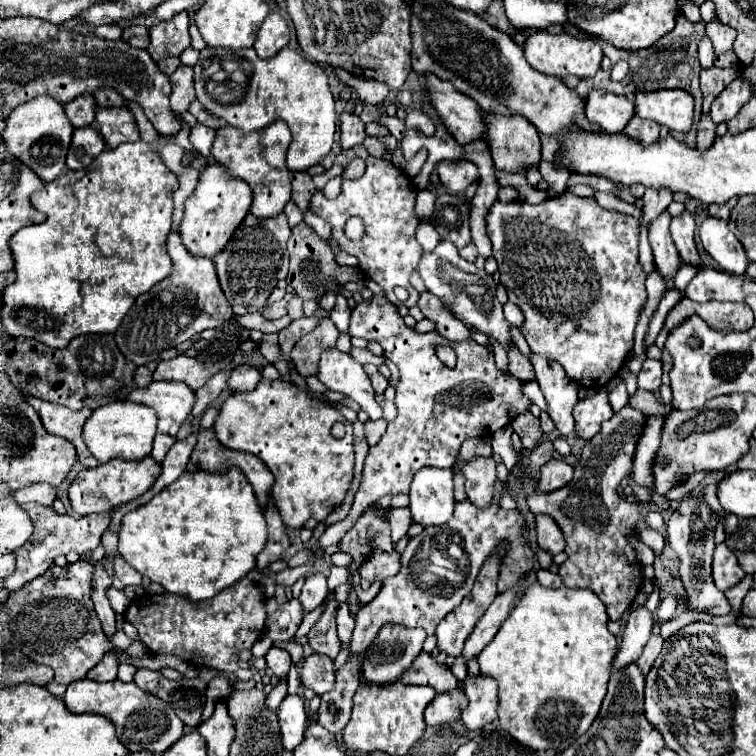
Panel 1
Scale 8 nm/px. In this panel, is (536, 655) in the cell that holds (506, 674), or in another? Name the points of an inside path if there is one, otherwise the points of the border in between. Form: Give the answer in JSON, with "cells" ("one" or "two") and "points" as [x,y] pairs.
{"cells":"one","points":[[521,668]]}

